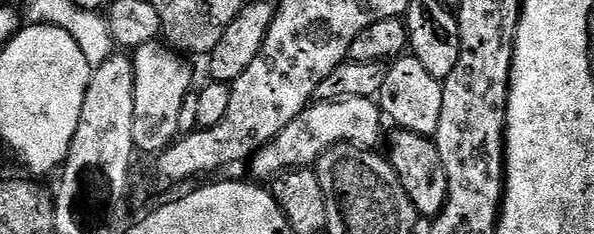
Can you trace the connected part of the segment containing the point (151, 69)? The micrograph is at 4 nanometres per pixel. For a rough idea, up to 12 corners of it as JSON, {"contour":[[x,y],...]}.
{"contour":[[157,40],[134,49],[134,144],[164,151],[180,133],[193,76]]}

